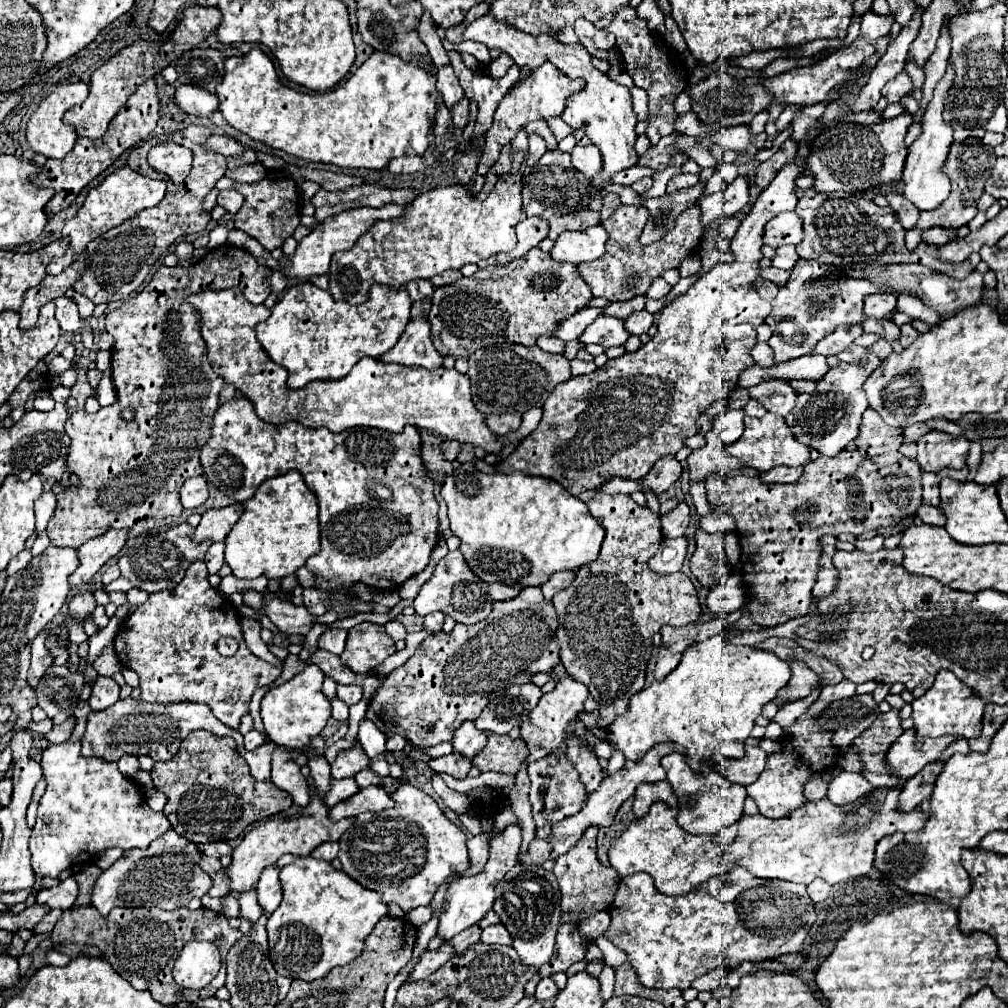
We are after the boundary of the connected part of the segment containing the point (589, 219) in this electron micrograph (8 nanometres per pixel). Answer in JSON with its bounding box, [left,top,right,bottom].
[550,209,600,239]

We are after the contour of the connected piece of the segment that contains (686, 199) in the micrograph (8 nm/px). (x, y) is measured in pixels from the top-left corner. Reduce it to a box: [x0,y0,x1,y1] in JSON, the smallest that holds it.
[642,181,706,243]

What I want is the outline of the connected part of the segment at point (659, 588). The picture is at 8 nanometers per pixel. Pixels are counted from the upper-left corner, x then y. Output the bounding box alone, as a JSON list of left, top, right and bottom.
[552,493,700,739]

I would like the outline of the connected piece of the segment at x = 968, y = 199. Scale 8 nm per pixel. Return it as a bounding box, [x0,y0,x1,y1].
[906,137,996,249]

